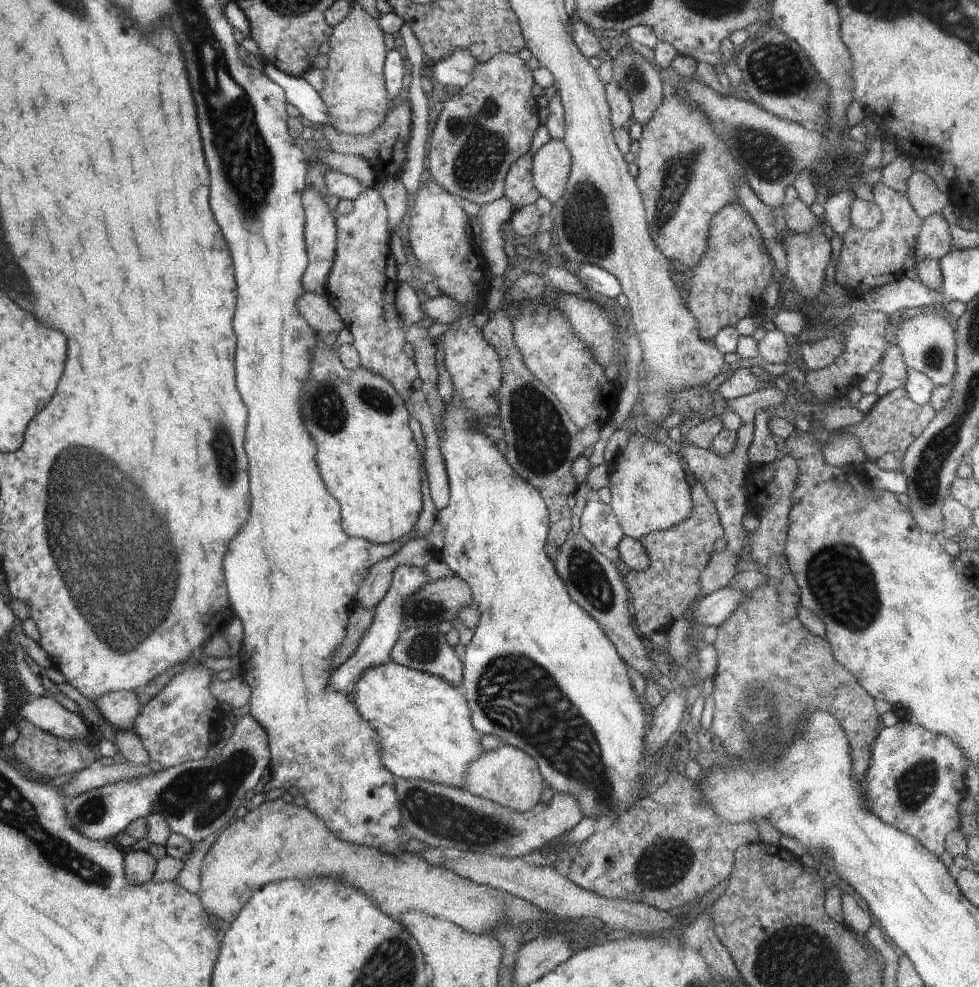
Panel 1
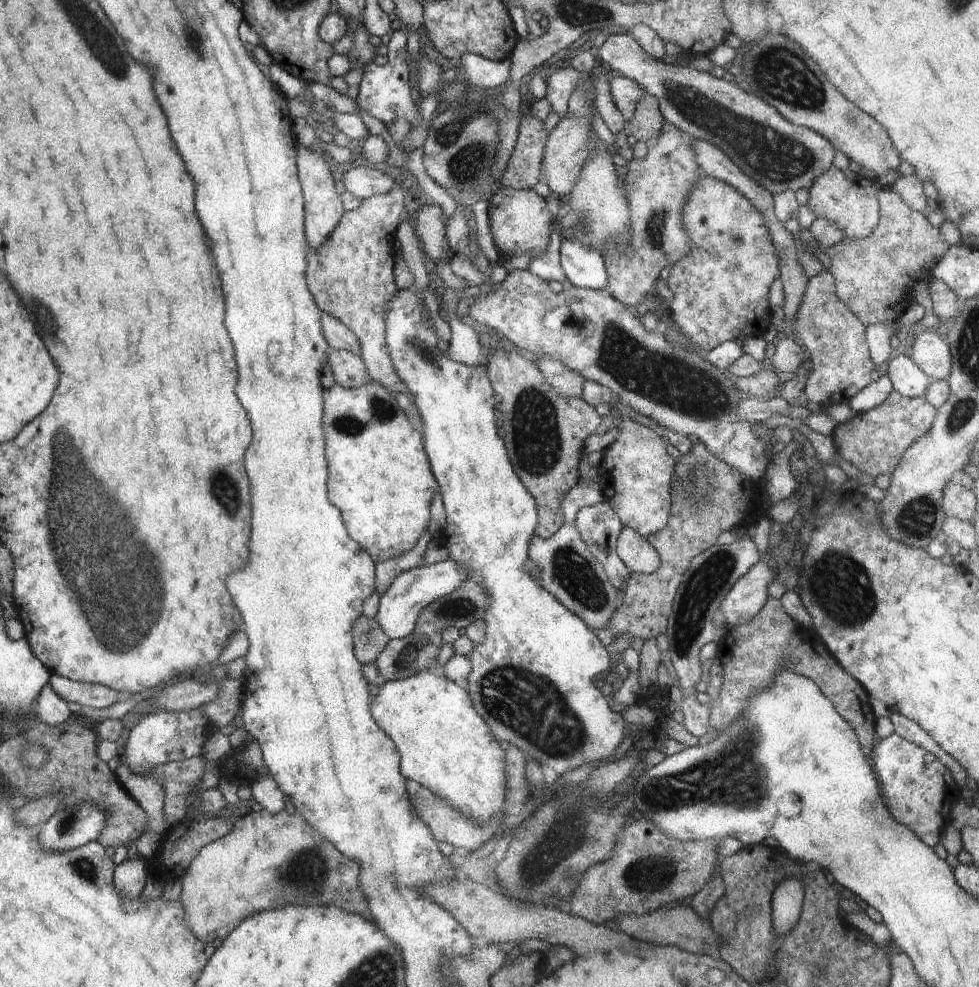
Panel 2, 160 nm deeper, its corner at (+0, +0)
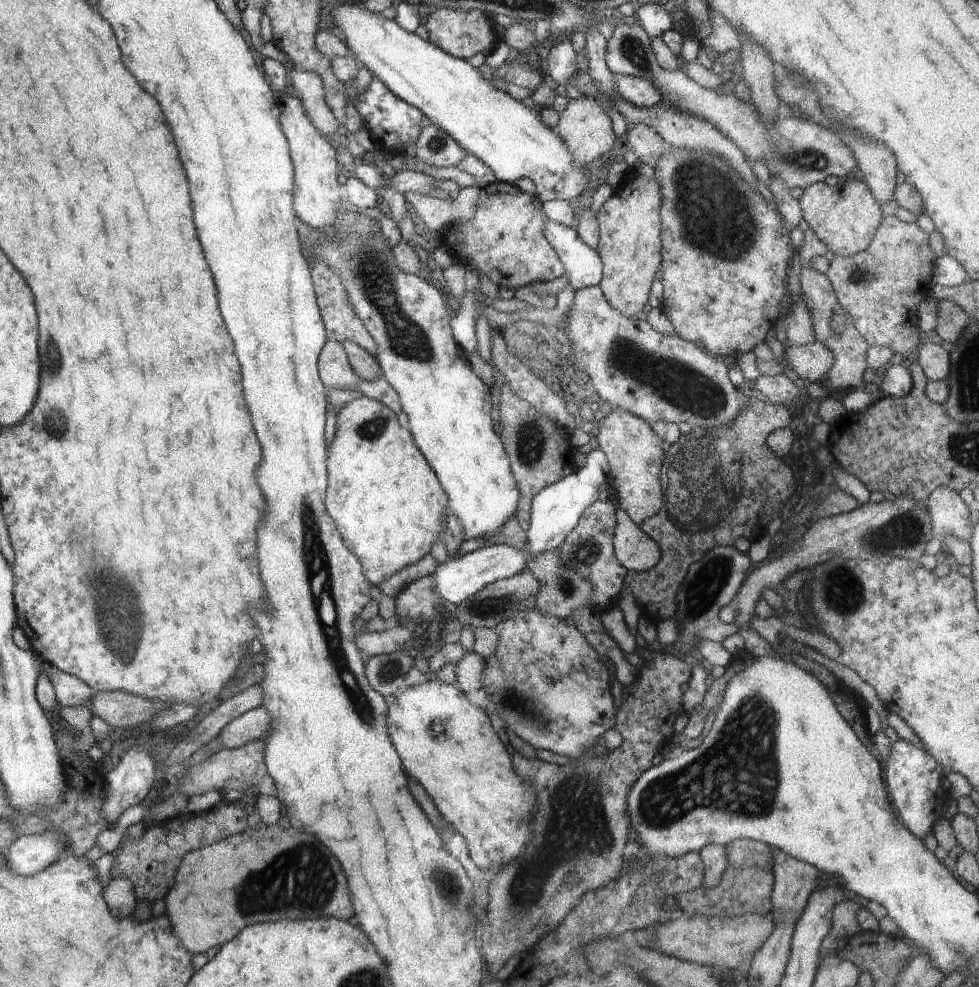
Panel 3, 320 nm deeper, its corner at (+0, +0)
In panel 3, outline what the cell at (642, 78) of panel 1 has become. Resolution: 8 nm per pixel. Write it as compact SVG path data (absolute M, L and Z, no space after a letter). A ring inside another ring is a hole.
M642 124L634 125L626 139L626 147L635 152L639 164L644 163L651 167L654 167L657 160L672 148L657 132Z

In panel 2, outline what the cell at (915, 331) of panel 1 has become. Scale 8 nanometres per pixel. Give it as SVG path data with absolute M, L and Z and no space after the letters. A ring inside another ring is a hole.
M931 330L918 332L908 351L911 360L933 380L948 381L952 368L952 354L947 340Z

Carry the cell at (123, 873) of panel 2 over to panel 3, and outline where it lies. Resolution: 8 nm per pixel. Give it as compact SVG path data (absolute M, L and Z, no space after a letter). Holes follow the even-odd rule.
M126 877L112 878L103 890L103 897L114 918L130 917L138 903L132 881Z

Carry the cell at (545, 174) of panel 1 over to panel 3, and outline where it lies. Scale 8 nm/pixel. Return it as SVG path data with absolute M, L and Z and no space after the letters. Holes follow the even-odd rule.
M594 97L570 99L559 116L555 131L563 138L575 158L575 163L580 163L580 166L589 165L595 158L606 154L618 141L609 114Z

